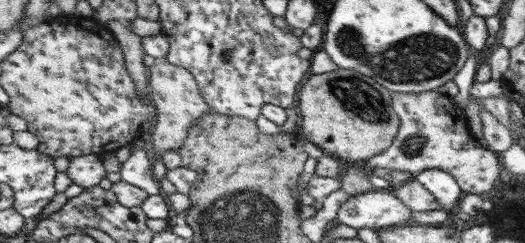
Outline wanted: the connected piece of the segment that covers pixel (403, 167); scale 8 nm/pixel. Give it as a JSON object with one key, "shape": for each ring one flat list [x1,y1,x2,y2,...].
{"shape":[[436,90,420,93,389,92,389,94,392,98,394,113,397,113,399,119,397,135,384,152,360,163,361,168,369,173,371,169,378,167,398,169,403,173,411,174,412,178,425,169,439,169,449,173,455,179,462,193,480,194,492,190,492,185,494,185,496,178,498,180,500,170,503,168,499,162,499,157,493,151,484,149,477,143,477,139,472,136,468,129,463,112,450,98,443,97]]}

